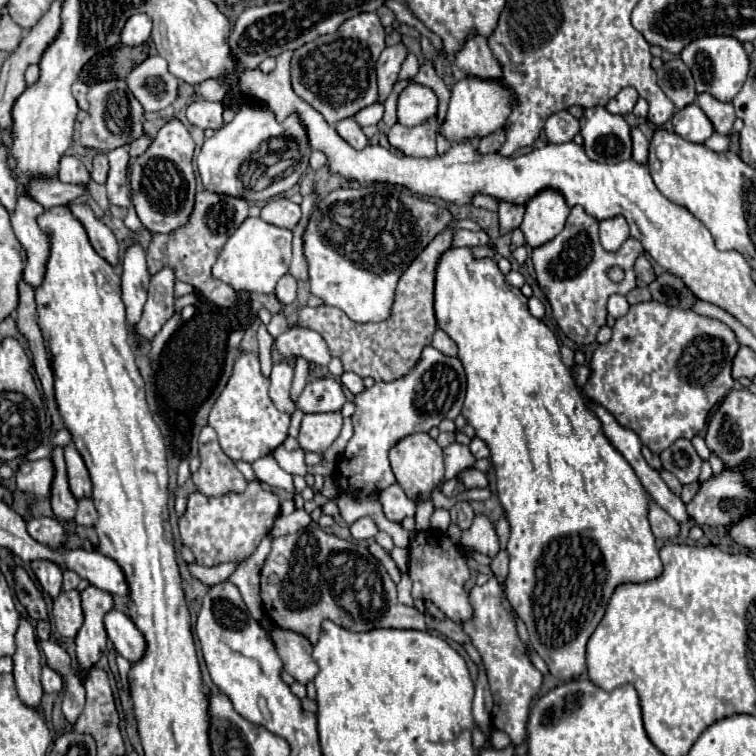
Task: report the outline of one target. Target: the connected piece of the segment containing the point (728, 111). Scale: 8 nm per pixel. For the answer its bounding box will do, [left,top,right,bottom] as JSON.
[696,92,736,132]

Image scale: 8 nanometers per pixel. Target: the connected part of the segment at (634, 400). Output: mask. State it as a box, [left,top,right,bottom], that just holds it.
[584,302,740,454]

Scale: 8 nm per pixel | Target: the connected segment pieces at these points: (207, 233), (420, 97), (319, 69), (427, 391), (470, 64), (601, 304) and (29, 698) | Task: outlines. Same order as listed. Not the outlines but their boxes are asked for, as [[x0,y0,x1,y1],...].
[[146,190,250,308],[398,82,438,126],[292,12,384,124],[336,346,466,548],[456,34,502,78],[532,206,644,346],[14,616,42,710]]

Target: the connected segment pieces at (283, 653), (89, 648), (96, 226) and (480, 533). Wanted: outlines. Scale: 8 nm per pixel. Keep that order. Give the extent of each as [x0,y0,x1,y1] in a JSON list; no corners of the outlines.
[[270,626,318,684],[76,586,114,668],[68,202,118,266],[460,514,500,558]]

